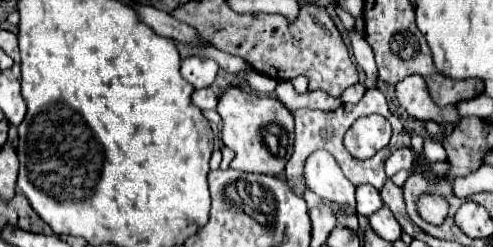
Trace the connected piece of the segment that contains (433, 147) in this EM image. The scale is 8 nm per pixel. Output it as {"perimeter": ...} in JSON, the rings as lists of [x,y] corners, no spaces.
{"perimeter":[[[426,138],[424,140],[424,156],[430,160],[430,162],[444,162],[446,158],[446,152],[442,148],[442,144],[434,138]]]}

